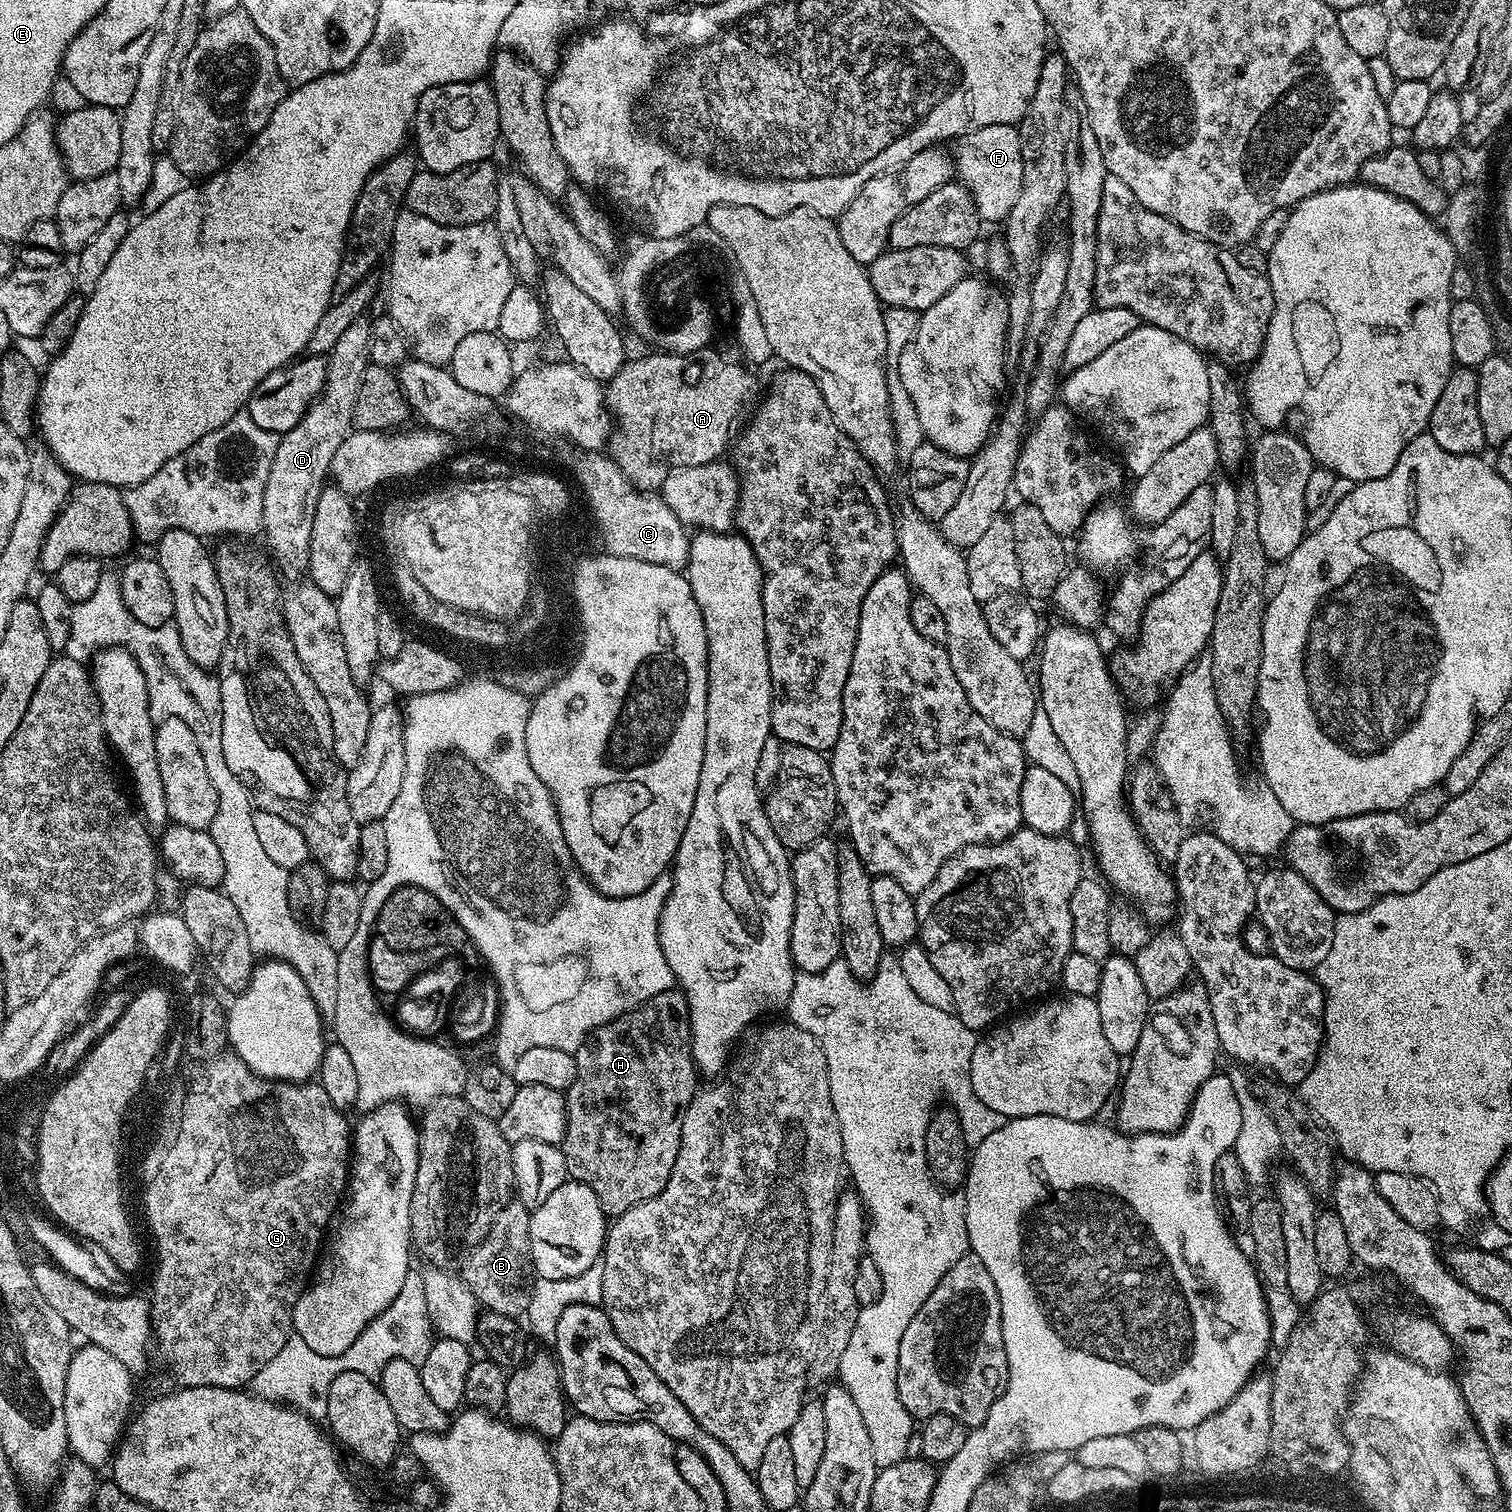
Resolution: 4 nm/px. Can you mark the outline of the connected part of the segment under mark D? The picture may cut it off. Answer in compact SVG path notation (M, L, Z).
M361 318L342 333L338 342L334 342L326 360L324 391L308 407L298 426L280 436L274 462L270 462L270 478L266 478L266 494L262 494L262 536L268 539L271 559L276 559L288 572L307 573L310 530L314 530L314 506L321 488L329 479L338 446L342 446L349 432L353 431L354 398L370 363L371 333L371 323Z

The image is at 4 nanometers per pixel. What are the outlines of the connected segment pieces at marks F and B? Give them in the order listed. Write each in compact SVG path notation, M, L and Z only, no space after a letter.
M1015 124L982 126L965 136L956 137L954 146L956 149L950 152L950 156L954 161L955 179L976 199L981 221L1007 220L1022 190L1022 142L1019 127Z
M509 1200L494 1218L486 1238L464 1257L464 1269L459 1269L458 1275L464 1286L472 1291L481 1309L511 1318L525 1315L531 1296L530 1277L534 1272L530 1250L531 1217L530 1209L521 1200Z

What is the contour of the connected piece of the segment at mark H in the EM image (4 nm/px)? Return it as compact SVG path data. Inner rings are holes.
M673 986L670 990L640 1004L634 1010L598 1026L584 1039L582 1046L574 1054L578 1074L574 1074L574 1082L566 1090L568 1117L566 1118L566 1134L562 1147L569 1177L577 1180L580 1184L590 1186L590 1190L594 1190L605 1217L621 1216L626 1210L630 1210L630 1206L638 1206L638 1202L646 1202L646 1198L654 1198L666 1186L666 1182L670 1178L670 1170L674 1170L674 1158L678 1158L678 1146L682 1138L682 1118L698 1091L698 1083L696 1084L698 1073L692 1057L691 1039L692 1035L688 1025L688 1003L679 987Z

